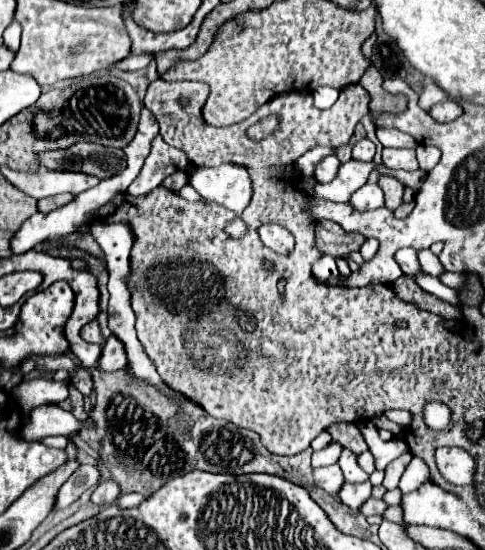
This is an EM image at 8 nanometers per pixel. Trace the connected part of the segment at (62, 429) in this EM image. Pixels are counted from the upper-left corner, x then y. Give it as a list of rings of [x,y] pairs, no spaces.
[[[44,404],[36,406],[30,412],[32,422],[24,426],[24,440],[40,440],[44,436],[68,436],[74,430],[82,430],[84,426],[90,426],[90,422],[78,422],[70,412],[62,410],[56,404]]]

